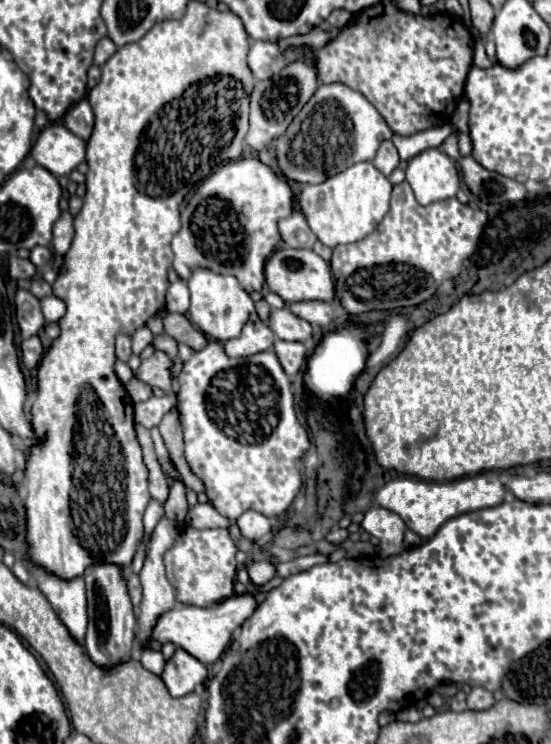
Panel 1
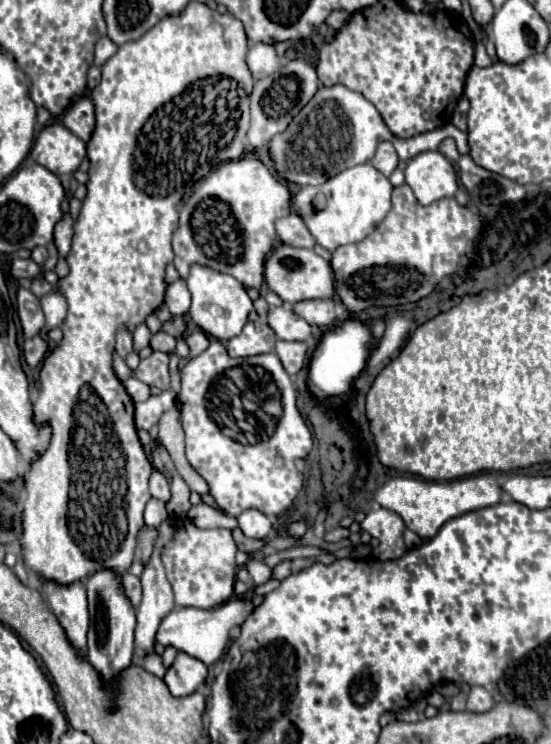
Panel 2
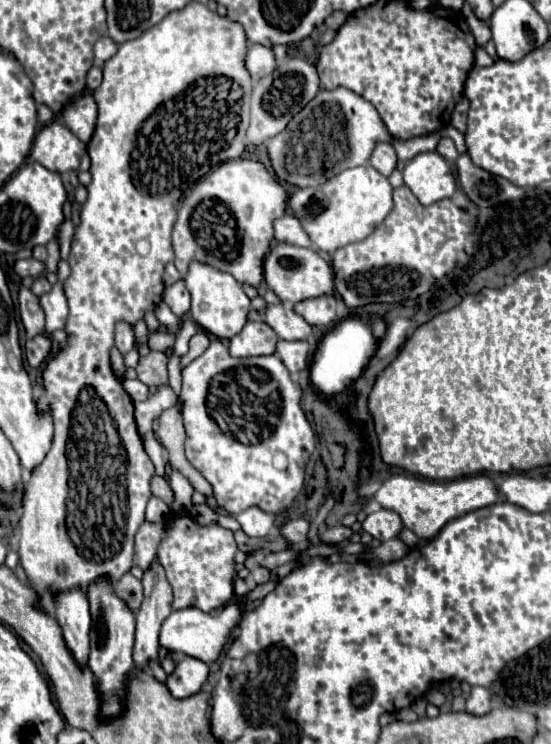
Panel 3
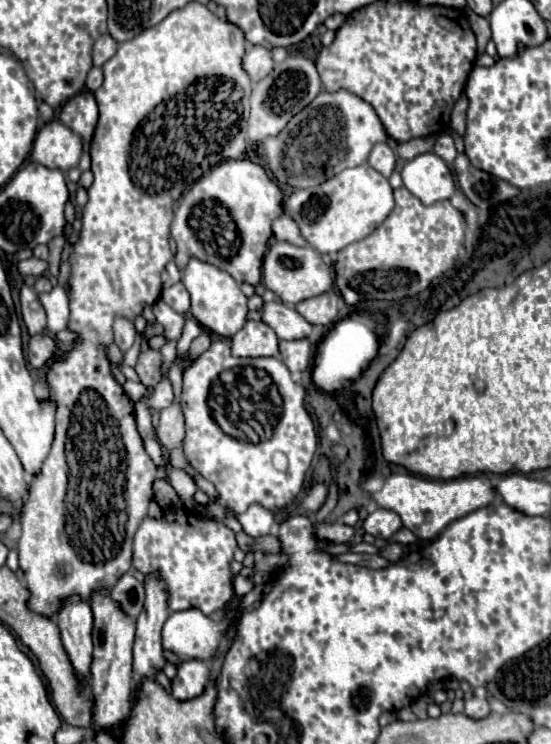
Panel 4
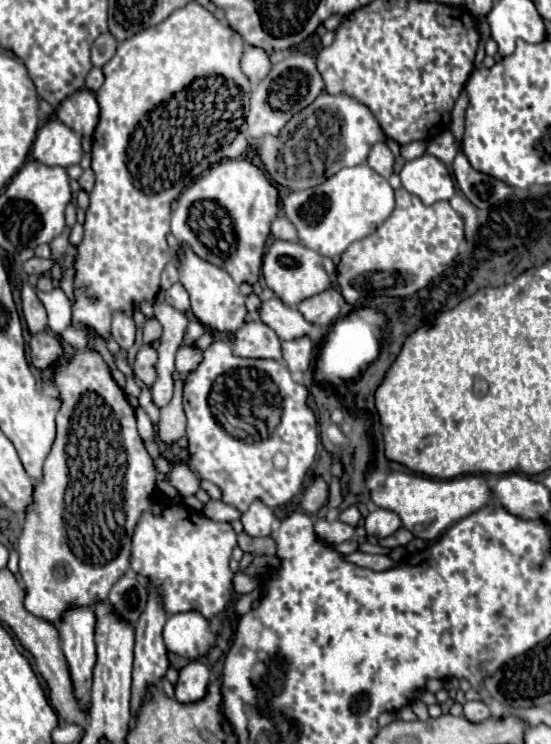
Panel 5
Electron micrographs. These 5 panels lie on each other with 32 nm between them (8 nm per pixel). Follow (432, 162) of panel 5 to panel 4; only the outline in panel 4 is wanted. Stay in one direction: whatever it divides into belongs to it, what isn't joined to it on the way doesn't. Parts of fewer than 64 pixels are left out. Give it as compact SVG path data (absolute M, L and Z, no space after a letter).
M434 152L420 154L406 162L402 180L404 186L426 206L438 200L448 200L456 190L450 168Z

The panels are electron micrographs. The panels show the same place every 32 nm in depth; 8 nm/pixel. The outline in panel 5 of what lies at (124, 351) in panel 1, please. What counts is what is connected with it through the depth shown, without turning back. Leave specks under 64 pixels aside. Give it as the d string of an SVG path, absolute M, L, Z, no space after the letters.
M116 312L112 318L112 338L120 344L122 350L128 350L134 344L136 326L134 320L122 312Z

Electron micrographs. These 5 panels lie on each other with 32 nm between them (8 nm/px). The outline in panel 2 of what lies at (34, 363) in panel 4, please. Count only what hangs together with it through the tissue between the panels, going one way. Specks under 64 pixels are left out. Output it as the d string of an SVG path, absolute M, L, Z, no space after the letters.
M40 336L24 340L24 358L30 368L36 368L46 356L46 342Z

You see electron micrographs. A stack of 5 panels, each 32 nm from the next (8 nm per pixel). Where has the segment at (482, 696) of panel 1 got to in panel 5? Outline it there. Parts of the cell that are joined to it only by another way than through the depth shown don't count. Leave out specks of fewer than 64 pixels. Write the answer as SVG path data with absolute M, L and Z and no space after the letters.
M482 698L480 700L470 700L470 702L464 704L464 716L470 722L482 722L482 720L490 718L490 710L488 710L488 706Z

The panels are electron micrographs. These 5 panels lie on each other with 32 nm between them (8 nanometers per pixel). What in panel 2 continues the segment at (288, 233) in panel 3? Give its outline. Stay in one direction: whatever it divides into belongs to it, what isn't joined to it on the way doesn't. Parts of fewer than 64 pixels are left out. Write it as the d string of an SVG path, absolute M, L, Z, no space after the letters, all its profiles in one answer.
M292 212L286 218L280 218L276 222L276 232L280 242L296 248L314 248L316 240L312 240L312 234L308 232L304 220L300 220L300 214Z

